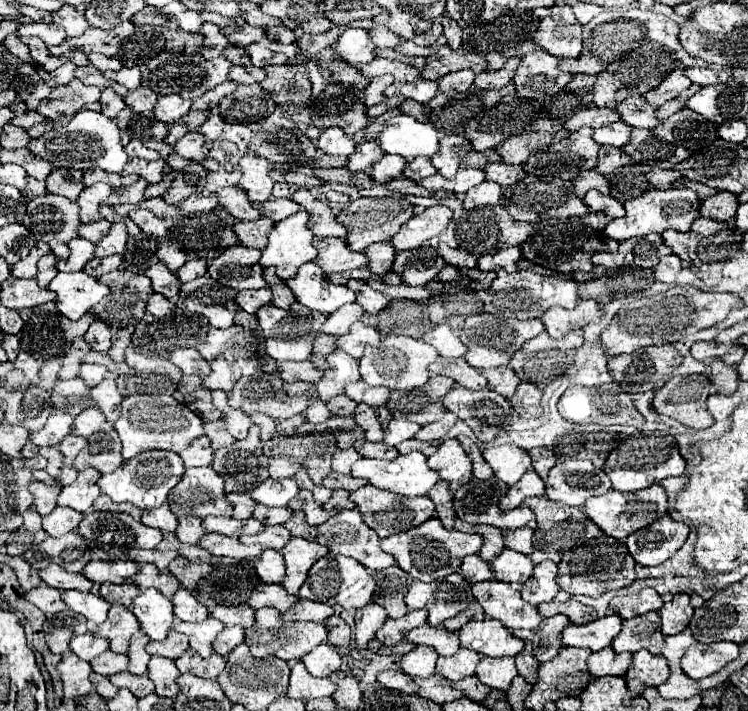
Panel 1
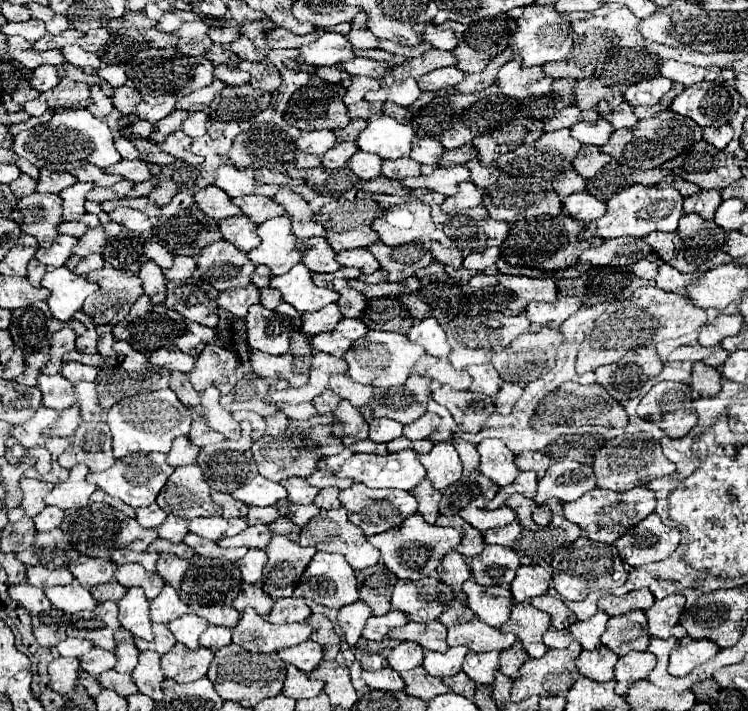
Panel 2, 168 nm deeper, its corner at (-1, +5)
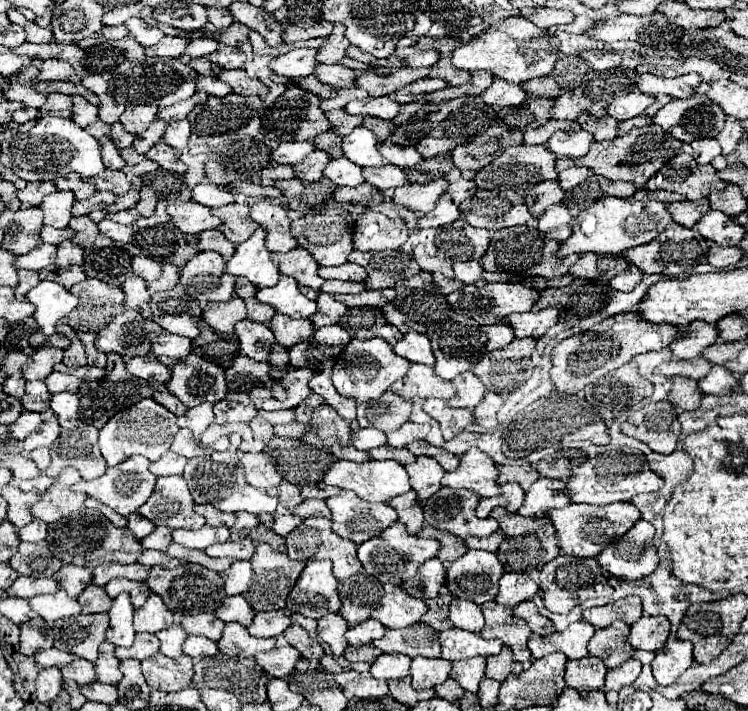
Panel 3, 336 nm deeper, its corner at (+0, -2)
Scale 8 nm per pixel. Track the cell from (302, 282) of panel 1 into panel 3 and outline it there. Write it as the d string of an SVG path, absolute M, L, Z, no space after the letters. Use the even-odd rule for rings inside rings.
M282 275L278 285L258 289L256 299L262 303L272 305L276 311L292 317L292 319L302 319L302 317L312 317L318 311L316 301L310 301L300 293L298 281L294 277Z

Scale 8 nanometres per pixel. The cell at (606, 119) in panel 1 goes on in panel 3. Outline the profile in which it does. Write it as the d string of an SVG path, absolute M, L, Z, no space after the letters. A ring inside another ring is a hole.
M550 119L542 127L528 129L524 133L524 143L526 145L540 145L540 143L546 143L556 131L578 131L578 129L580 129L580 125L576 121L556 121L556 119Z

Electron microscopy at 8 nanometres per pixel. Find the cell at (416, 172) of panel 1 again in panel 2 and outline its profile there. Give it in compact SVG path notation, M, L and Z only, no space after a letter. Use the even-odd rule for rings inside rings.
M407 156L397 160L385 160L381 166L381 176L393 178L393 180L403 180L407 176L417 176L417 174L421 174L421 164L415 164Z

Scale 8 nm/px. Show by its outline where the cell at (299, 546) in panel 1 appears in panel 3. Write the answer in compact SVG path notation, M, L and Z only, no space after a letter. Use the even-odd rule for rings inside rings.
M260 543L252 555L254 575L248 591L244 593L250 607L256 611L284 609L290 589L296 585L304 561L294 561L286 553L274 551L270 545Z

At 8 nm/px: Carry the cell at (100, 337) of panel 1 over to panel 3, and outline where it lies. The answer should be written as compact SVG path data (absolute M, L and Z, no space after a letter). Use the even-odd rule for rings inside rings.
M74 333L70 337L70 341L72 341L72 345L64 351L64 365L68 365L68 367L82 367L82 365L86 365L86 349L84 349L82 341L78 339L78 335Z

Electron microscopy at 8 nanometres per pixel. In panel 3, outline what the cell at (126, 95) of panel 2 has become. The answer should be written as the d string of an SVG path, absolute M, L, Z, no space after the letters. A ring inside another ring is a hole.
M102 95L100 97L100 120L109 125L118 122L120 115L124 113L124 105L116 103L112 95Z

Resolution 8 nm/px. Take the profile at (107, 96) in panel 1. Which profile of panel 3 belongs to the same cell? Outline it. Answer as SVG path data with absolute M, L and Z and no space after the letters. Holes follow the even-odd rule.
M74 95L74 107L72 107L72 119L80 125L80 127L88 127L90 123L94 123L98 119L98 107L88 103L82 95Z

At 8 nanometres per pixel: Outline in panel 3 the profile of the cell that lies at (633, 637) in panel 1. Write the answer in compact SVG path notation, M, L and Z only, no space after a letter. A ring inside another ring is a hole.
M614 621L614 625L598 629L588 645L590 655L600 657L608 669L622 665L634 653L634 647L626 641L626 633L630 633L630 625L624 621Z

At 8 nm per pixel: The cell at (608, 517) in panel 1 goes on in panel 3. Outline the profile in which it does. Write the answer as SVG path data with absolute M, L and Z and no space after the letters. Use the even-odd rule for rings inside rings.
M628 501L600 505L600 507L598 505L572 503L564 509L550 511L550 521L556 527L556 535L560 541L558 545L560 545L562 553L574 555L574 557L596 557L606 545L610 545L610 541L628 533L638 519L640 519L638 507L628 503Z

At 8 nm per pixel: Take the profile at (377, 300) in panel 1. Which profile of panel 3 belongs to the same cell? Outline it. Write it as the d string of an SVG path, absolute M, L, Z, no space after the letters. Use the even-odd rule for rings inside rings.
M320 293L318 299L318 313L314 317L310 317L314 321L316 327L324 327L324 325L336 325L340 321L340 317L346 313L346 305L342 305L340 301L334 299L334 295L330 293Z

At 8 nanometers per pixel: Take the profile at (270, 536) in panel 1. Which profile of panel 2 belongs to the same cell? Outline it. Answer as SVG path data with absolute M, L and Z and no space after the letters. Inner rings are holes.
M257 524L257 526L249 526L247 530L243 530L237 536L231 538L221 538L217 540L217 544L221 548L229 548L229 546L247 546L247 548L265 548L267 542L271 540L271 530L267 530L265 524Z

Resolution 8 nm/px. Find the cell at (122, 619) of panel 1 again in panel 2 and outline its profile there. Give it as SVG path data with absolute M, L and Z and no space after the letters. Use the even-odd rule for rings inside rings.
M101 602L89 612L73 614L67 622L67 636L69 638L85 638L95 648L113 650L113 634L119 630L117 620L117 604L115 602Z

